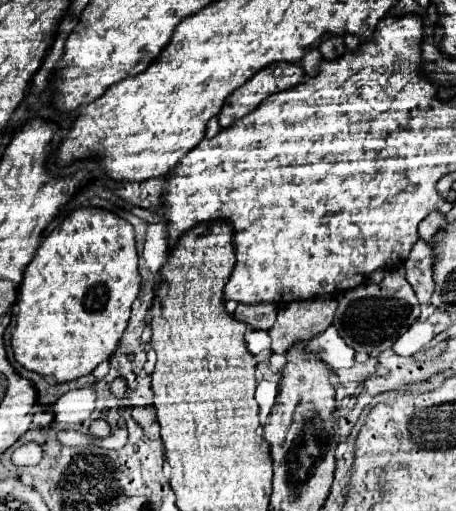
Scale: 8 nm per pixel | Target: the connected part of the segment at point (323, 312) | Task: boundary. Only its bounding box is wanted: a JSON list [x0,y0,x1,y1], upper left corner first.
[270,296,334,354]

